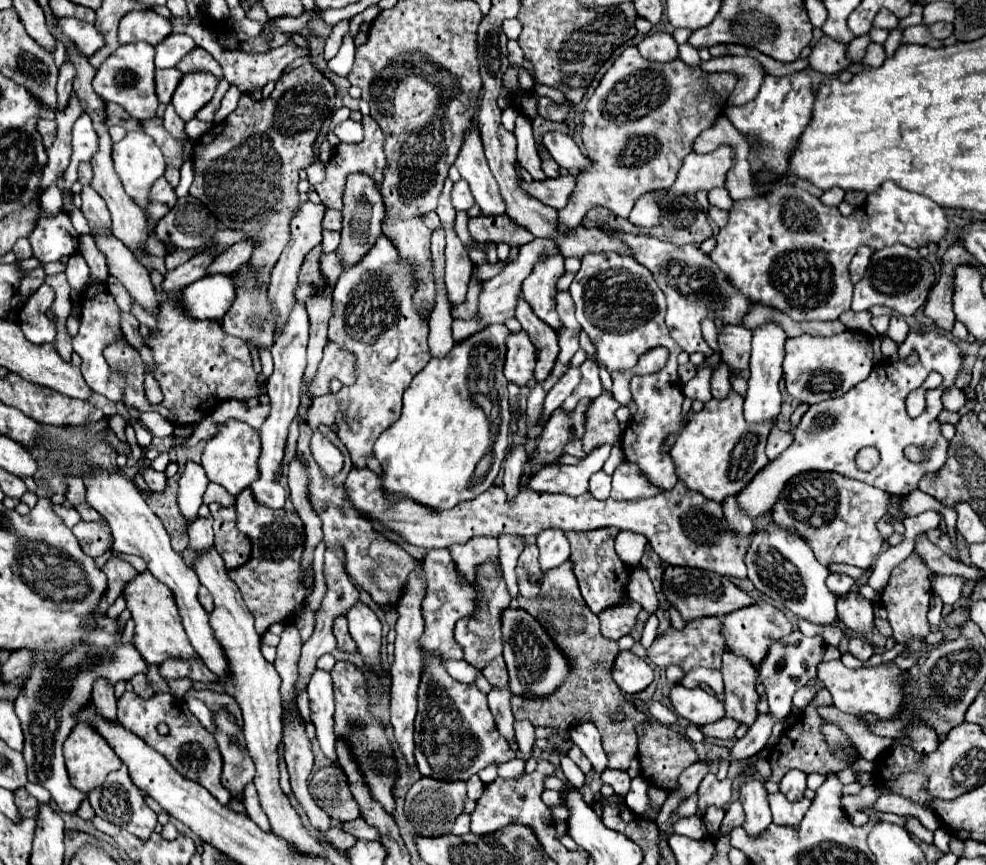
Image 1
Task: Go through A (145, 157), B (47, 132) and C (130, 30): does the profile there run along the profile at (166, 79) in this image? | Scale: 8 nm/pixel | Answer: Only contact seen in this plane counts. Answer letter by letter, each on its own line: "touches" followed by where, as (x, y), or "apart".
A: apart
B: apart
C: apart

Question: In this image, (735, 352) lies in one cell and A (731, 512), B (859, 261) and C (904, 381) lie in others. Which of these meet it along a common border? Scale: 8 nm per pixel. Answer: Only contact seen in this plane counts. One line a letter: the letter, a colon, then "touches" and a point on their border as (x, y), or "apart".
A: apart
B: apart
C: apart

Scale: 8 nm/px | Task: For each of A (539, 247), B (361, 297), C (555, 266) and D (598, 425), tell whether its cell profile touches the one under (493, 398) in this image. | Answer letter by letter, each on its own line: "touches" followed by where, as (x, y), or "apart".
A: touches (479, 331)
B: touches (401, 407)
C: apart
D: apart

